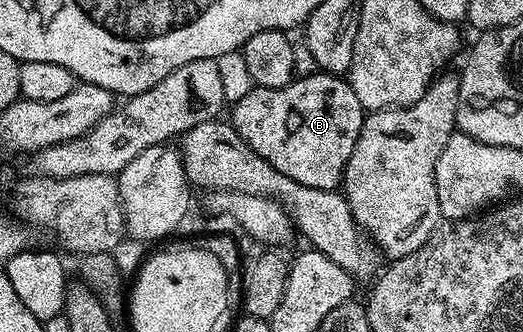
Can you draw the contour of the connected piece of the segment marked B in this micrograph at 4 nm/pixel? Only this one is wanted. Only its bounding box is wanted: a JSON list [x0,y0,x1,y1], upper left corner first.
[228,73,364,191]

